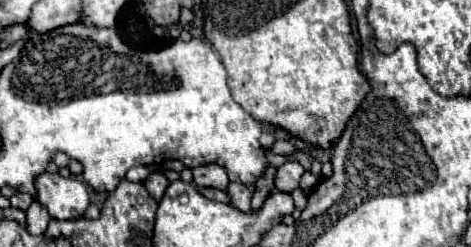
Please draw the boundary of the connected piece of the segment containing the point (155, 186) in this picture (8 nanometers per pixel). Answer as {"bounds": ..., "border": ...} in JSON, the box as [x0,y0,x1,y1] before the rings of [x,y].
{"bounds":[144,172,170,200],"border":[[[152,172],[152,174],[144,180],[144,186],[146,186],[146,190],[150,192],[150,196],[152,196],[154,200],[160,200],[160,198],[164,196],[168,184],[170,184],[170,182],[168,182],[168,178],[166,178],[162,172]]]}

